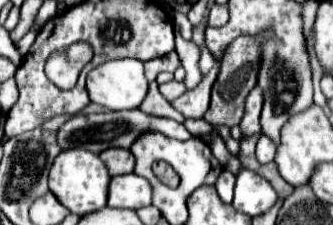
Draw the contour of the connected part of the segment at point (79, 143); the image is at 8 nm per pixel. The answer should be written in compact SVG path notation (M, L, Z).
M131 109L131 111L117 111L117 113L101 113L101 115L75 115L69 121L65 121L61 125L61 129L57 129L57 145L61 145L61 149L73 149L73 147L81 147L93 153L101 153L105 149L111 147L121 147L121 149L129 149L131 143L145 131L161 131L167 137L179 139L179 141L187 141L193 135L185 129L183 123L177 123L173 119L163 119L163 117L153 117L143 113L141 109Z

